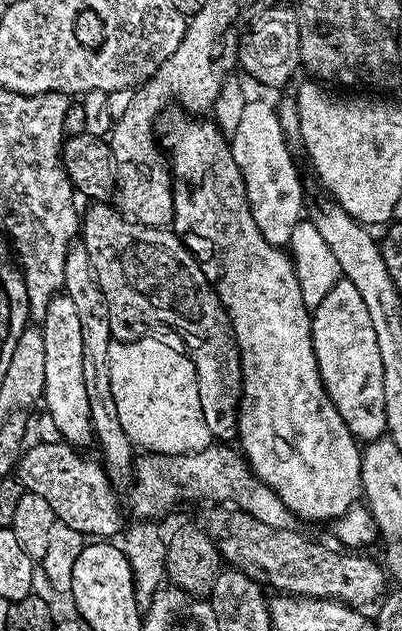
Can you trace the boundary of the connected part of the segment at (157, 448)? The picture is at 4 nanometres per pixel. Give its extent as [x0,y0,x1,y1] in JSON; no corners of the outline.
[108,336,214,454]

